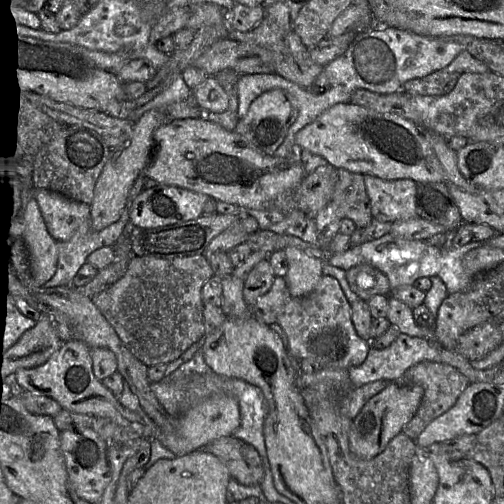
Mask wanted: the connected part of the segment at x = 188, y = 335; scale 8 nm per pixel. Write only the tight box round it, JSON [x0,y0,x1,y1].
[91,254,214,367]

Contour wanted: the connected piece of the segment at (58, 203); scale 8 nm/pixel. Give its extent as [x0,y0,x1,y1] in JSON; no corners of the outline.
[35,189,90,241]

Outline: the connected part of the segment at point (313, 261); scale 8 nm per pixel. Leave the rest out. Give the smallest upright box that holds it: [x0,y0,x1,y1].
[283,246,323,297]

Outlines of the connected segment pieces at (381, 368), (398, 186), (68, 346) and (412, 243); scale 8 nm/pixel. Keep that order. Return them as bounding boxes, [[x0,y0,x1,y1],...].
[[348,333,446,387],[365,176,418,222],[13,340,143,439],[328,234,484,295]]

